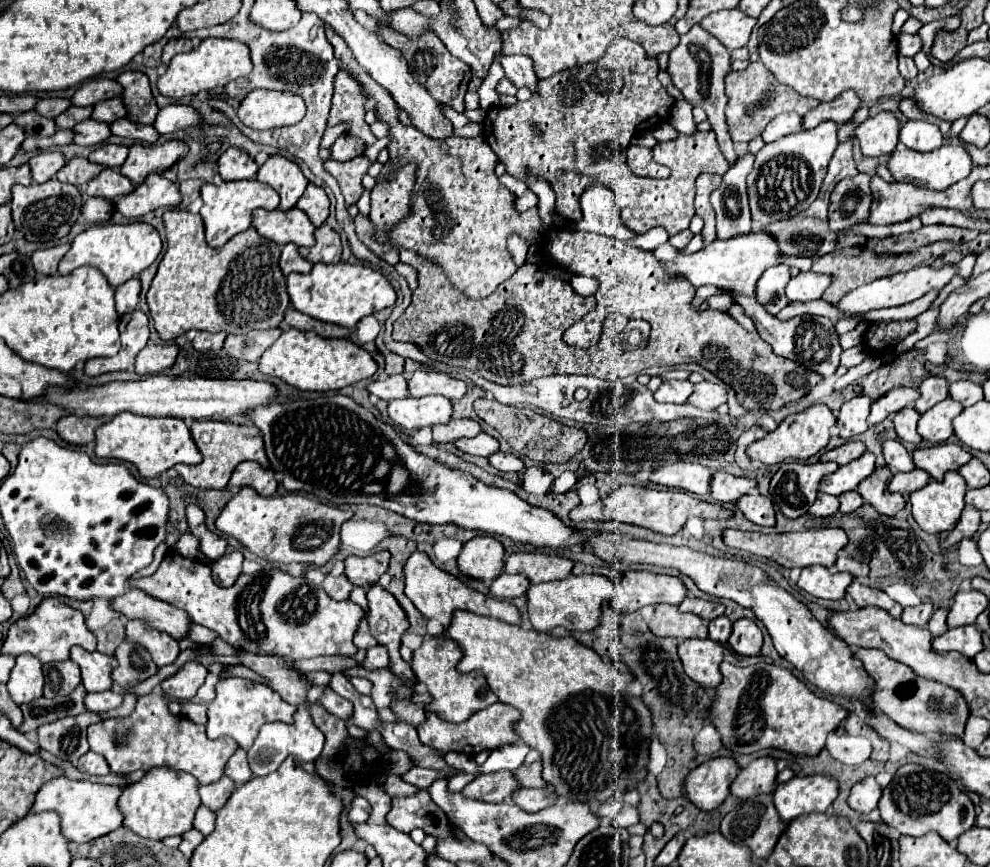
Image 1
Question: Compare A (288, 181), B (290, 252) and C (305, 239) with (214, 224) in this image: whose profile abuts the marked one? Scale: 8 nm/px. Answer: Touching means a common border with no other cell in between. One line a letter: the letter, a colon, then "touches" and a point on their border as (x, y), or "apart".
A: touches (272, 188)
B: apart
C: touches (260, 208)

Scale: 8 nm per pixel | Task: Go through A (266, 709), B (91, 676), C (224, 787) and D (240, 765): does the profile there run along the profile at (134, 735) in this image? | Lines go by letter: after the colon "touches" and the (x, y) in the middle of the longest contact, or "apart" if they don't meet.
A: touches (220, 737)
B: apart
C: touches (212, 781)
D: touches (229, 760)

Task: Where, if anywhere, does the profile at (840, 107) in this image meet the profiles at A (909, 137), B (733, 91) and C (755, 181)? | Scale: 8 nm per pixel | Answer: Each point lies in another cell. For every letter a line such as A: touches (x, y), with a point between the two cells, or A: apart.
A: apart
B: touches (812, 109)
C: touches (820, 123)

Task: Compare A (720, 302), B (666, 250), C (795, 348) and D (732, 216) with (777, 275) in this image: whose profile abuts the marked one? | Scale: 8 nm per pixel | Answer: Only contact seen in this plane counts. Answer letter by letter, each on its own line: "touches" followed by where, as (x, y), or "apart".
A: apart
B: touches (760, 275)
C: touches (763, 308)
D: apart

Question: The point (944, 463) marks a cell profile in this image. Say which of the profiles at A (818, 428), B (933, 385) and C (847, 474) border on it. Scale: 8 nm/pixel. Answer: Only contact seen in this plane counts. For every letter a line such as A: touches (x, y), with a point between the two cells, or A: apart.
A: apart
B: apart
C: apart

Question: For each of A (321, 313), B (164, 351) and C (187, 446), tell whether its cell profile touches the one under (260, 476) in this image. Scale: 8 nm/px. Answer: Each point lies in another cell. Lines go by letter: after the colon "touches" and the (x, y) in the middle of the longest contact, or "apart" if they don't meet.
A: apart
B: apart
C: apart

